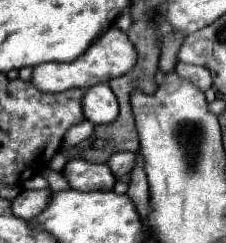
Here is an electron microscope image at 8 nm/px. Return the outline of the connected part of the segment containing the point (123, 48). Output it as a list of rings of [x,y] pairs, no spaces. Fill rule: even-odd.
[[[110,26],[78,60],[68,62],[68,64],[66,62],[44,62],[44,64],[34,66],[32,84],[42,92],[64,92],[68,88],[88,88],[92,84],[98,84],[98,82],[104,82],[116,76],[124,76],[136,66],[136,58],[138,58],[138,52],[134,50],[134,44],[126,36],[126,32]]]

